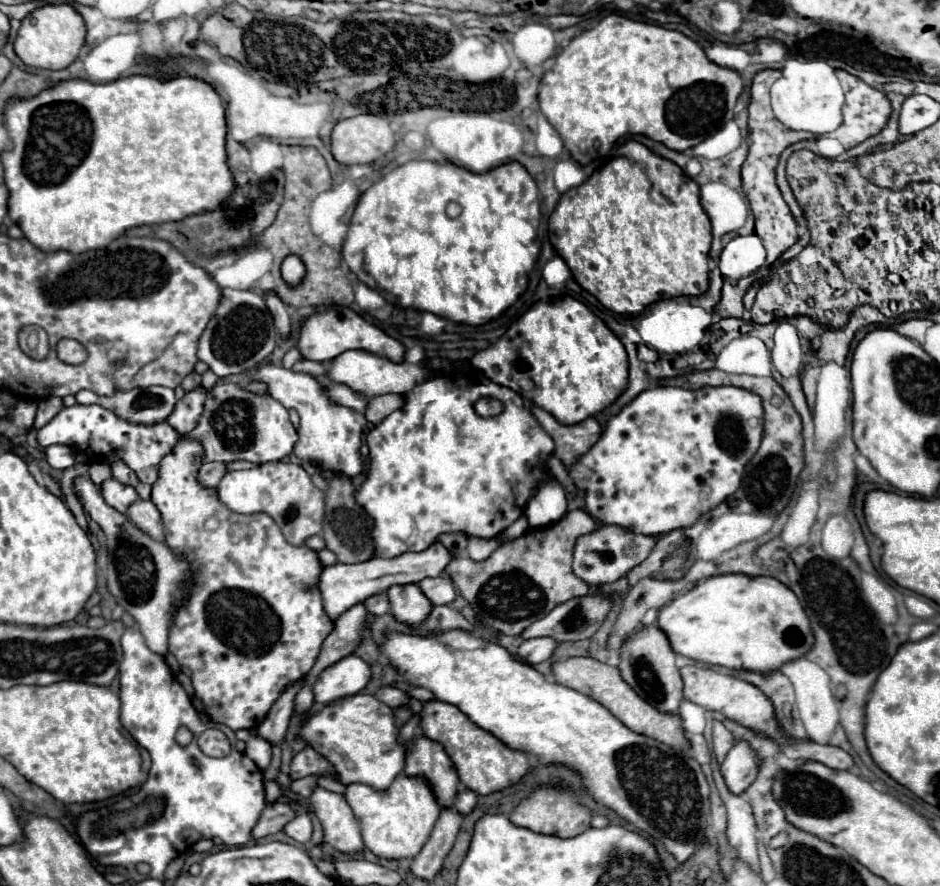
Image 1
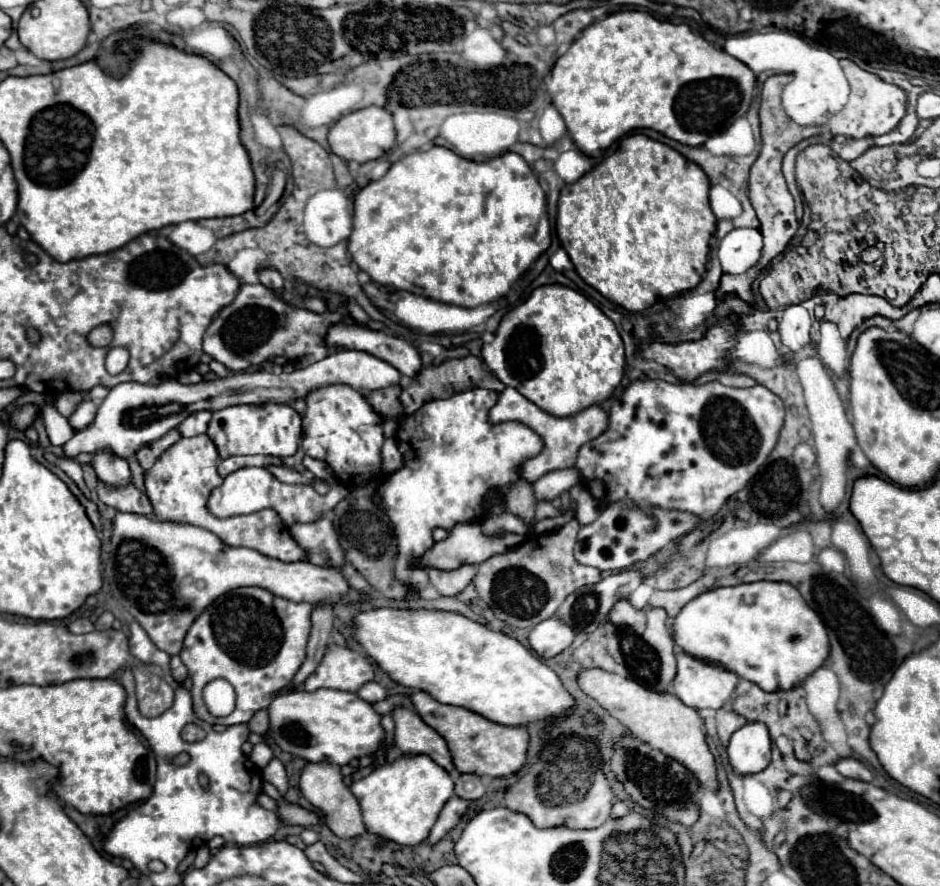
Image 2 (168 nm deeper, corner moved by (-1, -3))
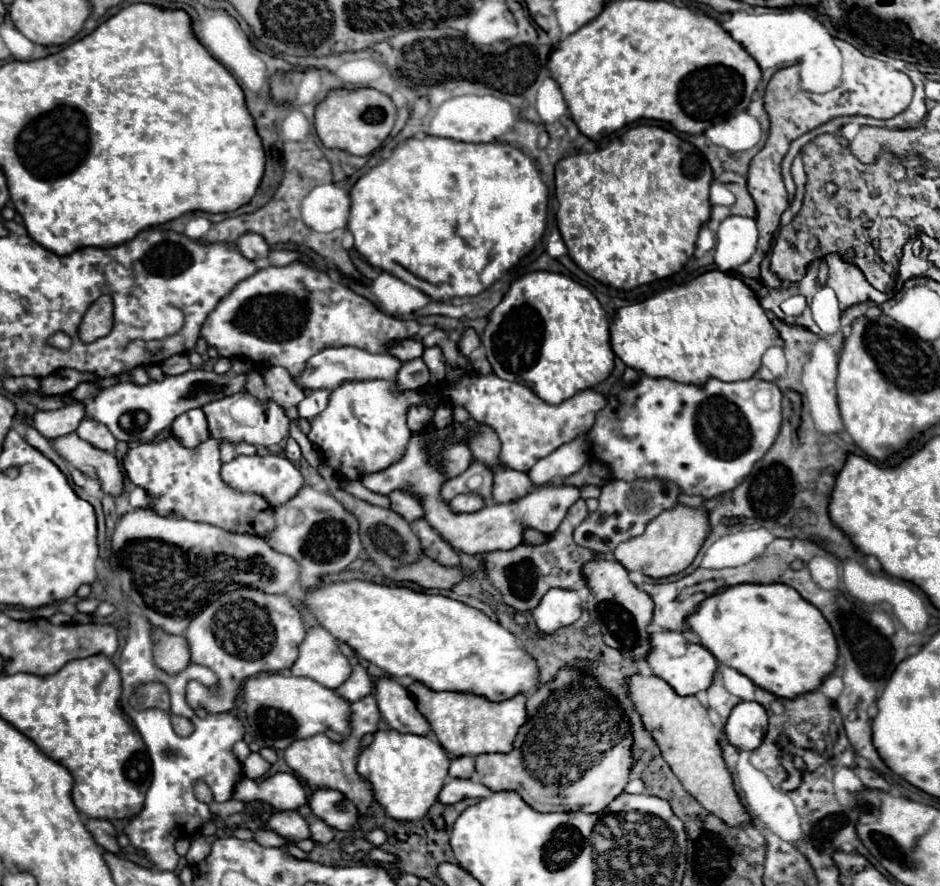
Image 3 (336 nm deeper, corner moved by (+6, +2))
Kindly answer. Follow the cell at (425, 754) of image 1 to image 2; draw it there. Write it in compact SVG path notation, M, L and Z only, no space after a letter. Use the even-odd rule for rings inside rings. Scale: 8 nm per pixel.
M400 707L392 711L392 717L396 723L394 743L402 751L402 755L406 757L428 755L434 763L444 767L448 773L454 769L446 741L432 727L428 727L418 713Z

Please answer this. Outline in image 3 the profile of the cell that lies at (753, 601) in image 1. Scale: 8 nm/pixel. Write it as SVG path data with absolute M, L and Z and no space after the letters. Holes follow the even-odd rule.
M787 584L731 586L725 592L707 598L701 608L687 618L687 624L721 664L749 676L759 688L787 700L791 700L791 696L799 696L799 692L815 692L819 684L823 684L823 676L837 668L839 648L831 626L813 604L807 604L807 600Z

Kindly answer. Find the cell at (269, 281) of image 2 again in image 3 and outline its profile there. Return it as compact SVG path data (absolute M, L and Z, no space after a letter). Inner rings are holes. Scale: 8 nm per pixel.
M247 232L243 236L239 236L237 240L237 248L245 258L265 258L269 254L269 244L265 242L263 236L255 234L255 232Z

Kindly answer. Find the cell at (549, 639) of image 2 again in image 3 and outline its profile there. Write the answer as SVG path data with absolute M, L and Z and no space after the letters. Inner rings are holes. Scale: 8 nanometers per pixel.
M551 588L533 610L537 628L545 634L553 634L557 628L573 624L583 610L583 598L577 590Z

